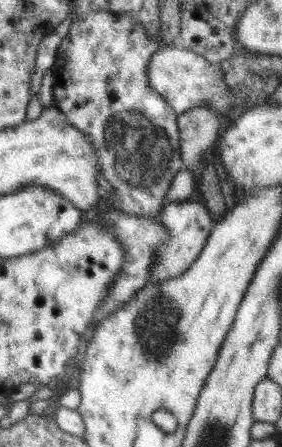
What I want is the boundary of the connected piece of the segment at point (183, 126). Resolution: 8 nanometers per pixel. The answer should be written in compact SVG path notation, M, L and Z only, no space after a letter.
M191 108L189 112L176 116L179 134L182 171L193 172L199 159L202 159L207 149L217 140L219 128L218 115L211 108Z

